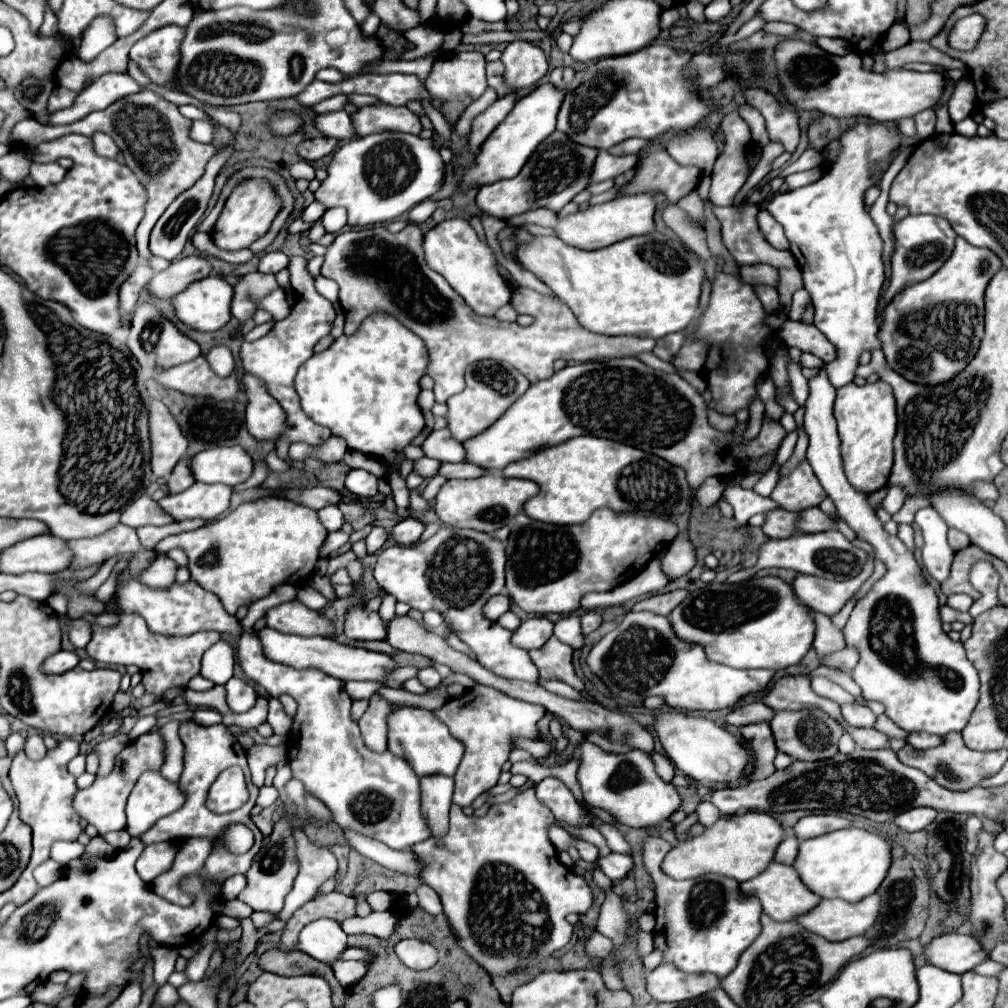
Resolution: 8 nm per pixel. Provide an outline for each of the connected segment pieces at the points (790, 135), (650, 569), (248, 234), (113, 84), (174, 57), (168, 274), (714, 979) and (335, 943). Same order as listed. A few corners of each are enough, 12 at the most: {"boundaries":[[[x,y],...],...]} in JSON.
{"boundaries":[[[744,88],[746,102],[762,112],[772,140],[794,152],[798,114],[762,88]],[[654,558],[632,580],[582,598],[584,610],[624,604],[668,584]],[[266,180],[234,188],[212,230],[216,246],[248,248],[280,198]],[[108,72],[50,124],[70,124],[122,96],[140,92],[128,72]],[[184,26],[158,28],[130,58],[154,84],[174,90]],[[206,258],[174,260],[148,284],[154,298],[172,298],[210,276]],[[670,962],[648,974],[656,1002],[682,1002],[720,986],[718,976],[686,974]],[[334,920],[302,928],[298,950],[332,966],[348,948]]]}

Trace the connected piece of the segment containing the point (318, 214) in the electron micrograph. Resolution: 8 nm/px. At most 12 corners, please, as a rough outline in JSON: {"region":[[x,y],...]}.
{"region":[[312,202],[304,208],[300,218],[304,222],[314,222],[322,218],[324,206]]}

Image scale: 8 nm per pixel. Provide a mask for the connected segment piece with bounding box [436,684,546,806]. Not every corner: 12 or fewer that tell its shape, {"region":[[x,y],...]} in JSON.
{"region":[[482,684],[436,716],[464,744],[452,802],[498,782],[512,738],[536,740],[542,706]]}

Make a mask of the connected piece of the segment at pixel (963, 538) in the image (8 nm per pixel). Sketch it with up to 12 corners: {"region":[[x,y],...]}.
{"region":[[958,530],[948,532],[948,544],[954,552],[970,546],[970,538]]}

